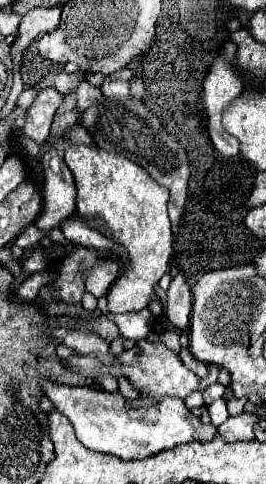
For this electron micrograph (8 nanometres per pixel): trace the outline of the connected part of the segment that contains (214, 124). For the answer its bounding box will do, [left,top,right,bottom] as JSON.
[208,117,240,157]

